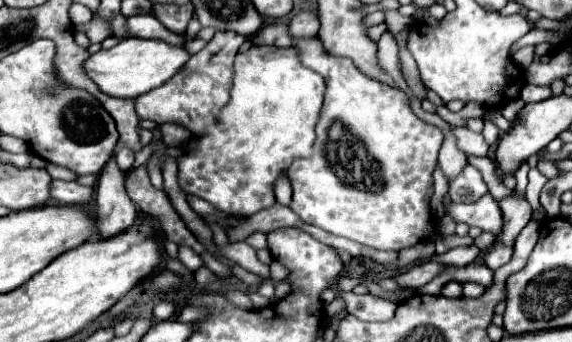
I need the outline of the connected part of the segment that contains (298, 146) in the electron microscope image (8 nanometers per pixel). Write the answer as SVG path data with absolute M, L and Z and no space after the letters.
M249 47L235 57L235 85L231 101L219 111L217 123L207 135L199 137L199 147L177 161L179 187L187 195L209 201L229 217L251 217L275 203L273 183L283 175L297 157L309 157L315 141L315 125L325 97L325 81L319 73L307 69L299 61L295 47Z

